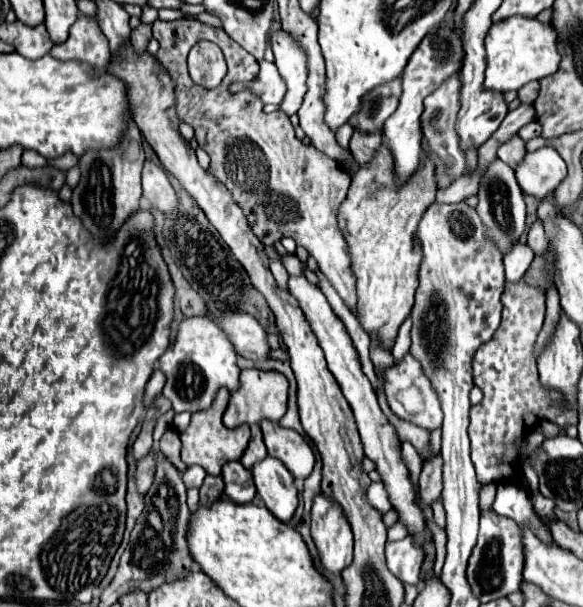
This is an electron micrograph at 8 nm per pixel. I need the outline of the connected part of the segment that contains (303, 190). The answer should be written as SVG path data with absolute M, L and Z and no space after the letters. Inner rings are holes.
M196 19L154 21L152 27L154 37L160 41L156 57L176 81L178 117L194 127L198 145L210 155L212 163L208 171L228 187L234 201L248 217L254 235L264 241L264 245L272 247L282 237L292 237L298 245L306 247L330 285L352 311L352 305L356 305L356 277L352 277L348 245L336 225L336 209L348 193L350 175L312 145L298 141L286 113L264 113L264 103L250 89L230 93L232 83L244 81L244 85L248 85L256 79L258 61L224 31ZM204 39L216 43L228 63L224 81L212 91L198 87L186 69L188 51Z

